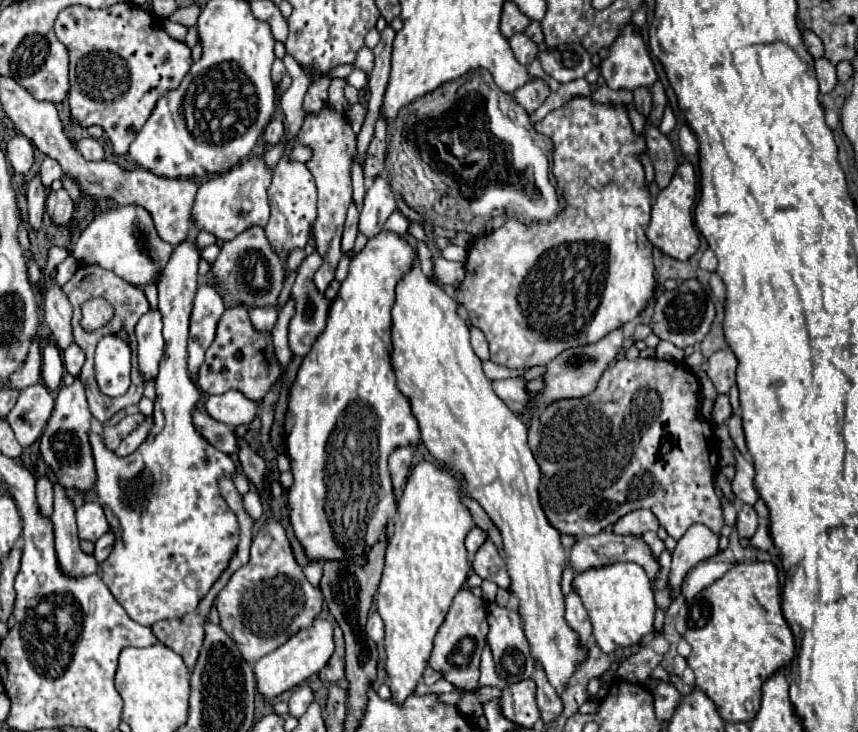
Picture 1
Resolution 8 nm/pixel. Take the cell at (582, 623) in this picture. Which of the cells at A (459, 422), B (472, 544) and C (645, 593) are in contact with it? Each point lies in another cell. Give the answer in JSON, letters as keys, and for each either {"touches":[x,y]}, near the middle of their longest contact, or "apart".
{"A":{"touches":[571,627]},"B":"apart","C":{"touches":[585,611]}}

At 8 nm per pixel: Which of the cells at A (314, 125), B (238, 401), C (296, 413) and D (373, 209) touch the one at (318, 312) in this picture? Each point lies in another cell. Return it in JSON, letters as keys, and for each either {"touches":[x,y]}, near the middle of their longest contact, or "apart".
{"A":{"touches":[316,271]},"B":"apart","C":{"touches":[321,332]},"D":"apart"}

